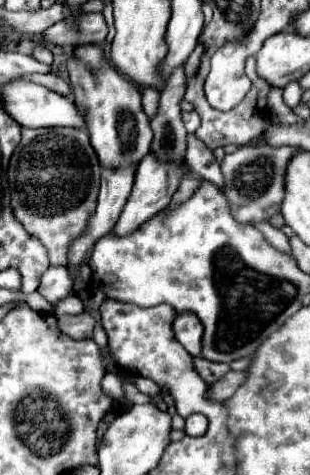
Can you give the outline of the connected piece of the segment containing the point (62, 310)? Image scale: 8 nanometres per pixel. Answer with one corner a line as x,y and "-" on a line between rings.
71,294
65,300
61,300
53,310
55,316
59,316
59,314
79,314
79,312
83,312
83,302
79,300
77,294

